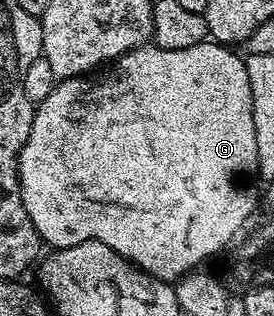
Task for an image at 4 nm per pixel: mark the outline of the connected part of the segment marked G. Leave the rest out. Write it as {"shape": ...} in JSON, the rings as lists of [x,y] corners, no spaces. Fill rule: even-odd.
{"shape":[[[216,42],[187,46],[187,50],[163,50],[146,46],[131,50],[126,56],[112,61],[111,67],[105,70],[110,72],[97,74],[102,76],[70,76],[53,85],[51,94],[47,94],[47,98],[36,105],[31,134],[27,134],[27,142],[17,157],[17,177],[21,180],[23,206],[27,206],[27,214],[35,230],[50,249],[79,246],[79,242],[88,240],[103,242],[155,279],[176,282],[182,276],[200,269],[208,256],[215,255],[248,222],[253,212],[253,192],[245,179],[257,172],[255,114],[247,66],[244,59],[233,52],[236,51],[232,47]]]}

